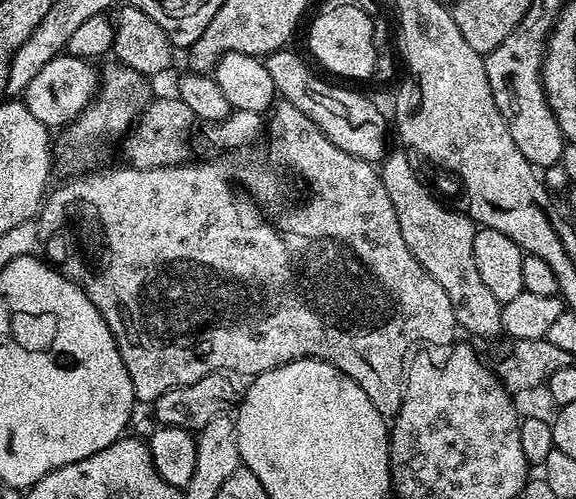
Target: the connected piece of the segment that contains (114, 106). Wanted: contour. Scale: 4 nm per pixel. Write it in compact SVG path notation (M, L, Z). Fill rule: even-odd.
M123 65L108 67L98 79L98 86L89 101L82 109L82 113L63 128L64 135L54 147L54 163L57 168L68 173L80 173L88 167L100 155L100 145L107 139L119 140L132 130L135 122L140 117L141 111L148 106L149 80L138 74L134 69Z

